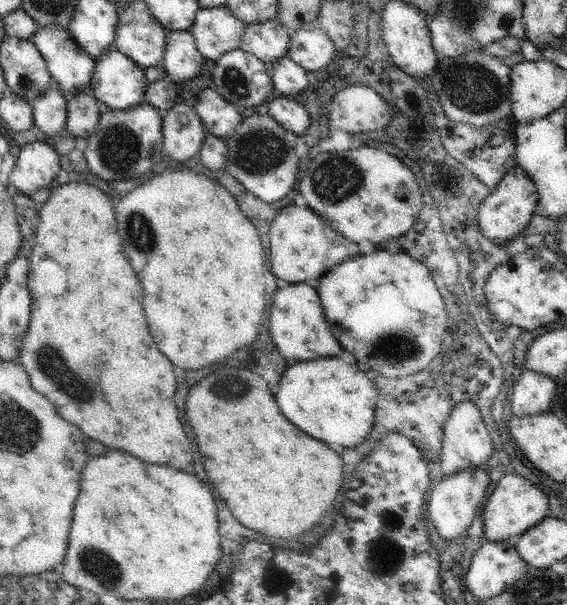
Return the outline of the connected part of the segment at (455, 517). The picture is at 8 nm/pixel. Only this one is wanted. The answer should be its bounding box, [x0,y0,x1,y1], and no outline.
[426,467,492,541]

